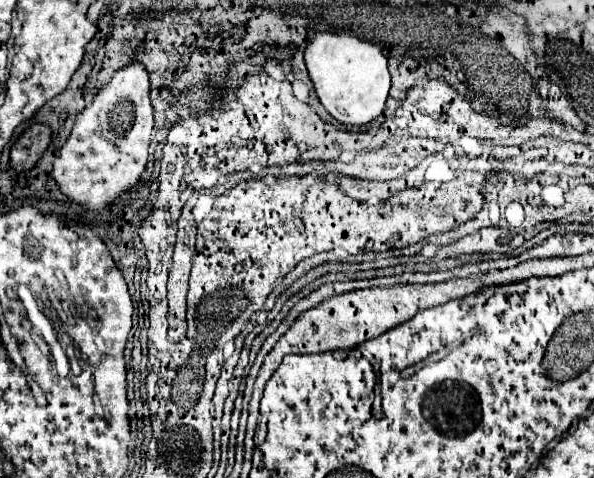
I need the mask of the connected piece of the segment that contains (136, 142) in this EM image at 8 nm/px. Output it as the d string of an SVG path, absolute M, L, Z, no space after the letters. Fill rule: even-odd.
M131 60L93 96L91 106L77 114L75 126L53 164L53 178L69 200L99 212L115 202L129 186L137 184L149 158L153 132L149 92L151 82L147 70L139 60Z

